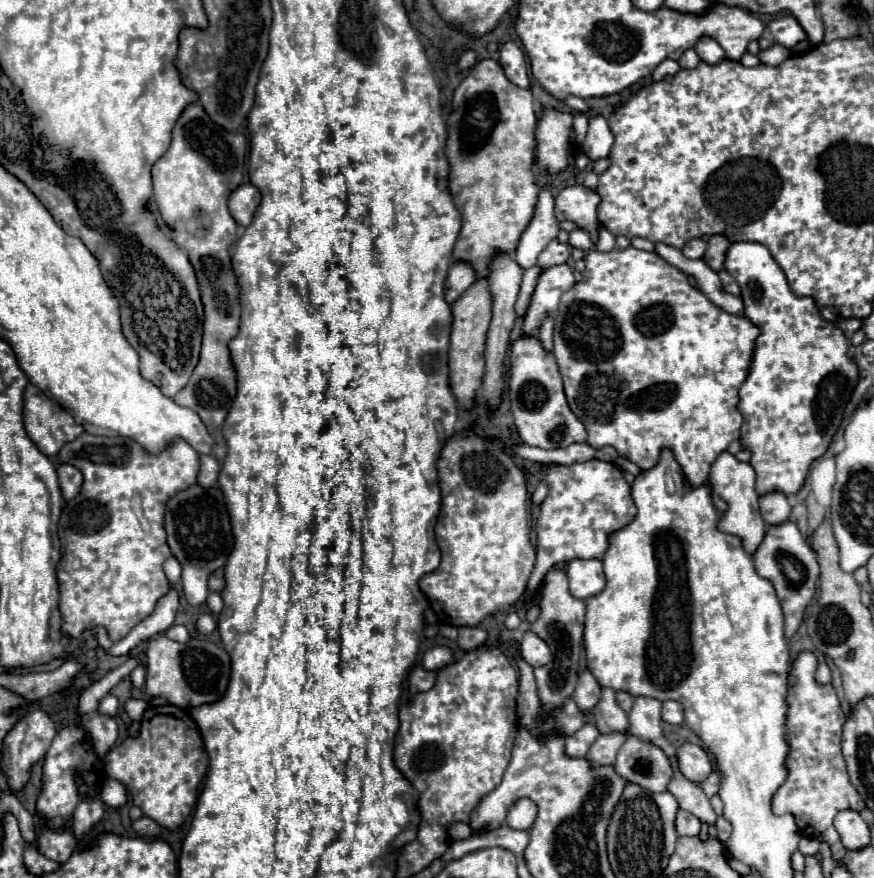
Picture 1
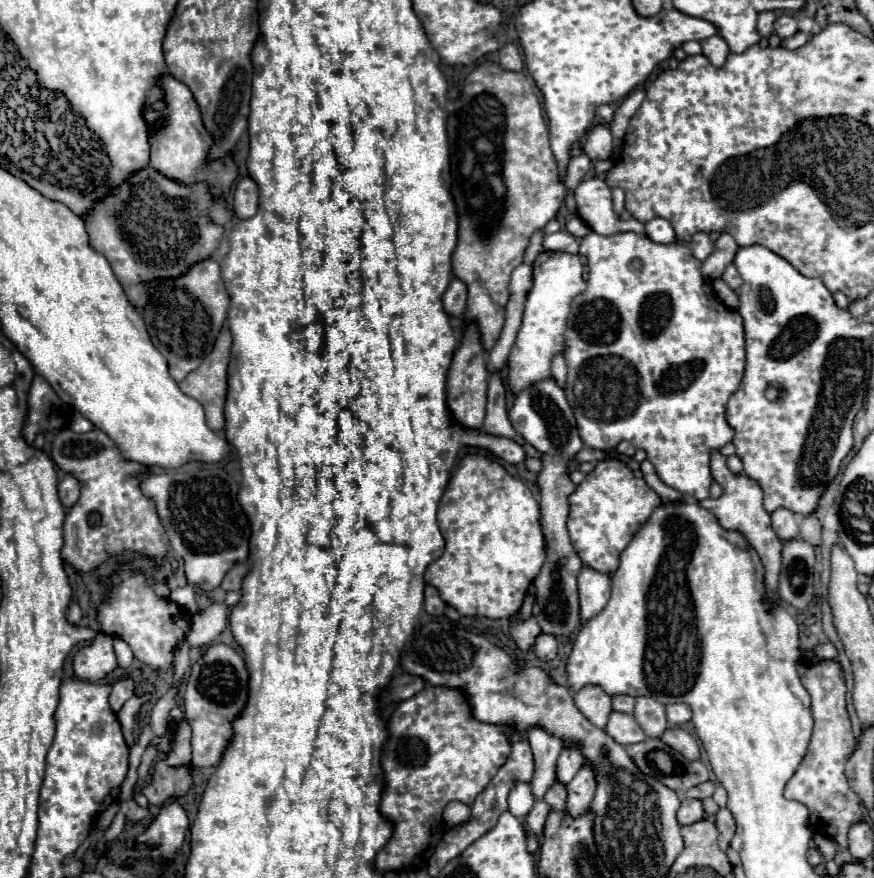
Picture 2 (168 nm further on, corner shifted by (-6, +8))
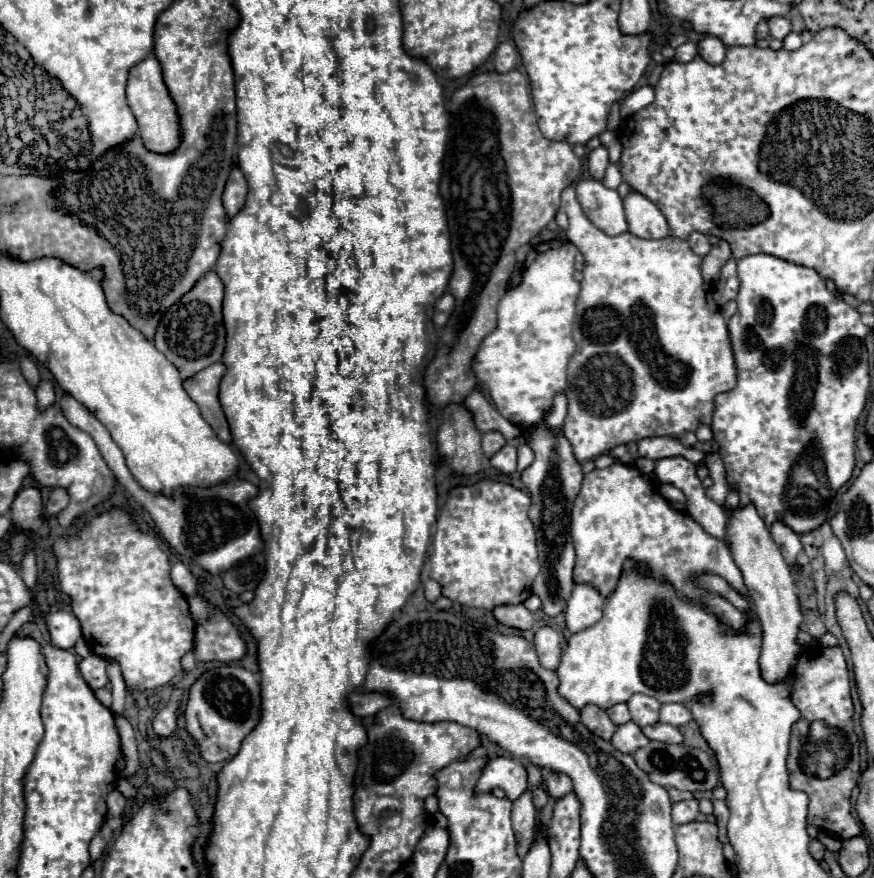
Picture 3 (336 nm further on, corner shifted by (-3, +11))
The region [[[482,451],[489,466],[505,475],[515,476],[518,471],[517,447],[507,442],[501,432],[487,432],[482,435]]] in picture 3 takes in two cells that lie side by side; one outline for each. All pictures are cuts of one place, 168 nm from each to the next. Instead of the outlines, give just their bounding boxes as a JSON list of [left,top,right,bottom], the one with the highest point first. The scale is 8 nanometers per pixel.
[[482,432,507,460],[486,442,518,476]]

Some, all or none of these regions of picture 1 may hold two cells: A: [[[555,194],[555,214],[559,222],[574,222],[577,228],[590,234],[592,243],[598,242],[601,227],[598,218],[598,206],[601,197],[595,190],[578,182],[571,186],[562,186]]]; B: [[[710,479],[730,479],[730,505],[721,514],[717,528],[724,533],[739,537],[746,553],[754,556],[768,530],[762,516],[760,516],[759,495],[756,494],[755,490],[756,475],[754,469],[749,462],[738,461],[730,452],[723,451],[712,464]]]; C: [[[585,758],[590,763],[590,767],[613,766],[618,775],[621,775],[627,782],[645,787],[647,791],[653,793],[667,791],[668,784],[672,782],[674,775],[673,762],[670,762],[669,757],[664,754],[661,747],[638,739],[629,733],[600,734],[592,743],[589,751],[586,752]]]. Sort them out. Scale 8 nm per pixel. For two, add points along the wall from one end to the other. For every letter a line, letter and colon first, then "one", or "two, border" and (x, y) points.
A: one
B: one
C: two, border (628, 733), (617, 750), (613, 765)

